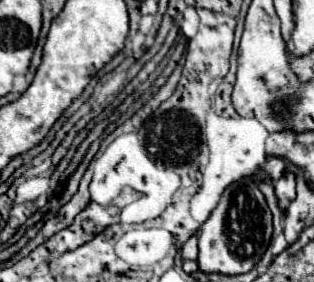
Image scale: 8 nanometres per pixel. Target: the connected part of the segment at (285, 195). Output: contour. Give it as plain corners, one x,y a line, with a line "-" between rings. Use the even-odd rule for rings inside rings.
288,173
288,175
282,175
276,185
274,185
274,193
276,193
276,199
278,199
278,205
282,211
286,211
288,203
294,201
296,197
296,177
294,173

